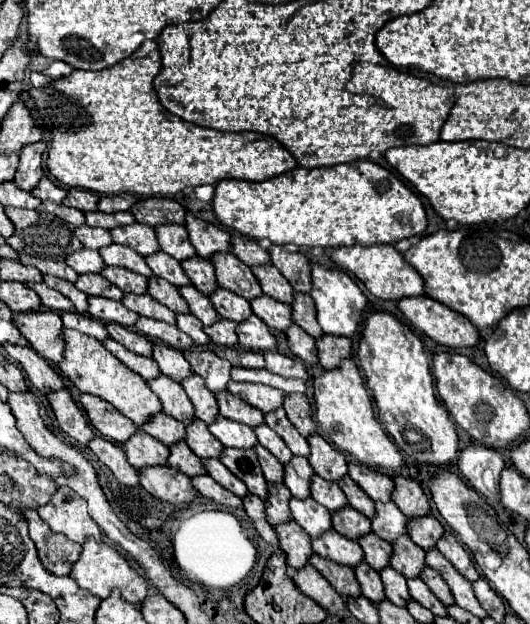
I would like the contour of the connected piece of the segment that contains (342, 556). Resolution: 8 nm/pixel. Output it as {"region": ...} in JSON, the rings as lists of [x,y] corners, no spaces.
{"region":[[[335,530],[323,532],[319,538],[313,538],[311,544],[313,544],[315,554],[329,558],[333,562],[351,566],[351,568],[355,566],[355,562],[363,560],[363,550],[361,550],[359,542],[345,538]]]}

